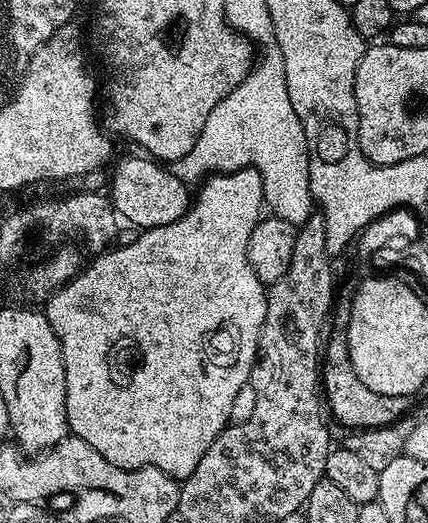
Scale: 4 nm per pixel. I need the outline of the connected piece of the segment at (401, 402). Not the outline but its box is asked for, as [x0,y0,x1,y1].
[322,318,409,430]

